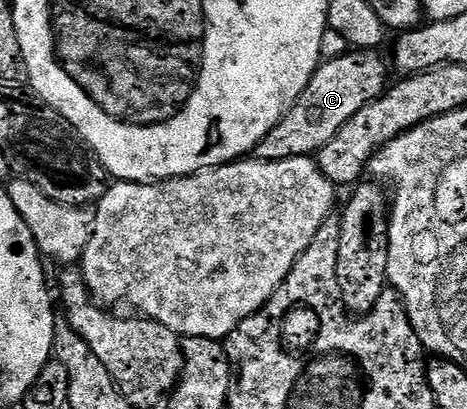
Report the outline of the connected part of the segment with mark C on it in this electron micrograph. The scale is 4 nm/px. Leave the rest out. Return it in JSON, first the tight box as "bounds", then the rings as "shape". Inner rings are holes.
{"bounds":[253,49,391,161],"shape":[[[354,49],[349,53],[351,55],[338,55],[335,59],[327,58],[319,62],[302,96],[292,105],[289,113],[274,126],[272,133],[268,133],[268,137],[264,137],[264,141],[260,141],[254,148],[253,158],[264,161],[288,161],[292,157],[317,156],[318,151],[324,149],[324,145],[328,145],[328,141],[332,141],[332,137],[336,137],[336,133],[340,133],[340,129],[344,129],[344,125],[348,125],[348,121],[352,121],[352,117],[356,117],[360,109],[364,109],[364,105],[376,101],[388,90],[391,68],[388,63],[386,68],[386,63],[378,56],[377,50]]]}

